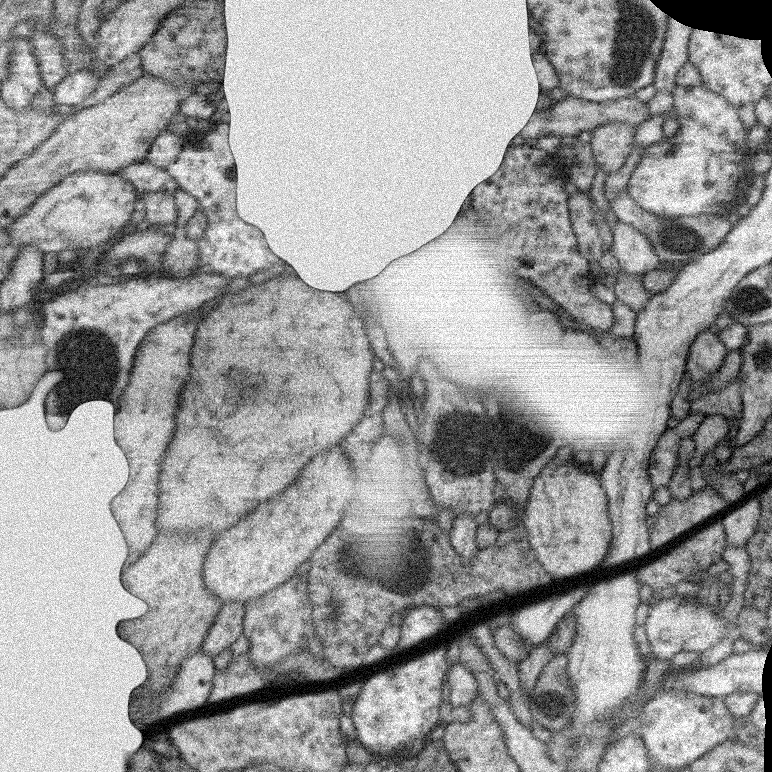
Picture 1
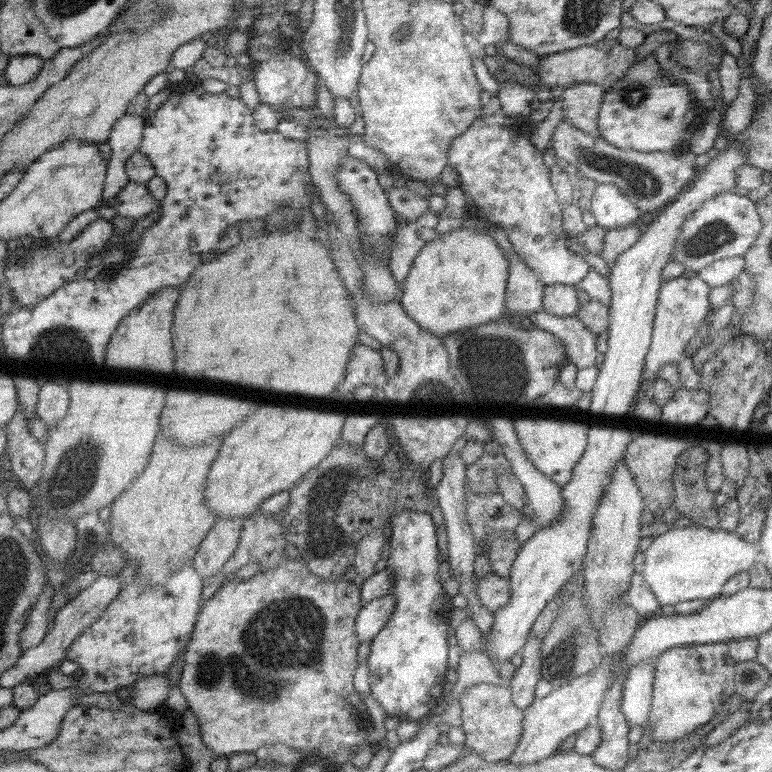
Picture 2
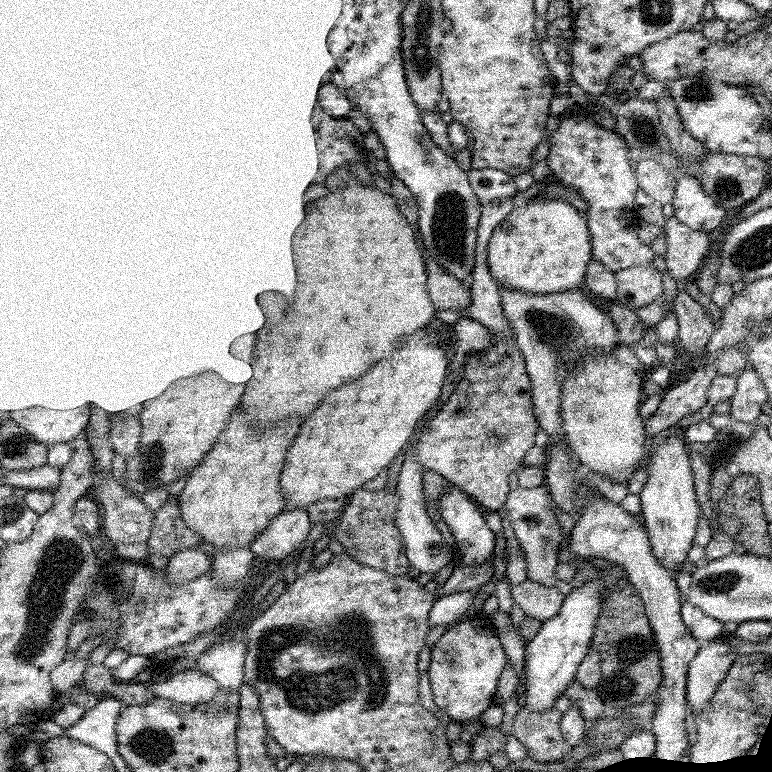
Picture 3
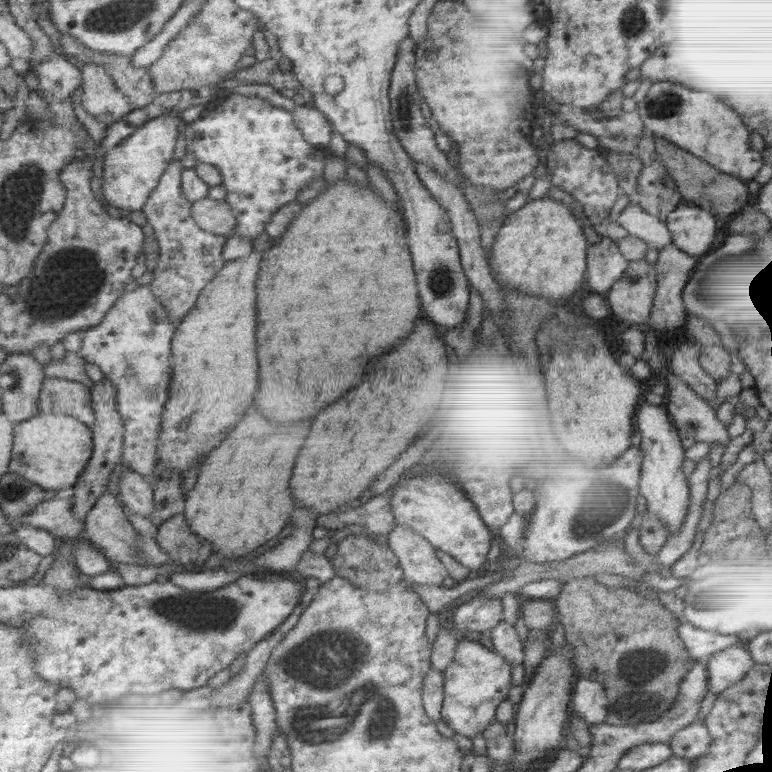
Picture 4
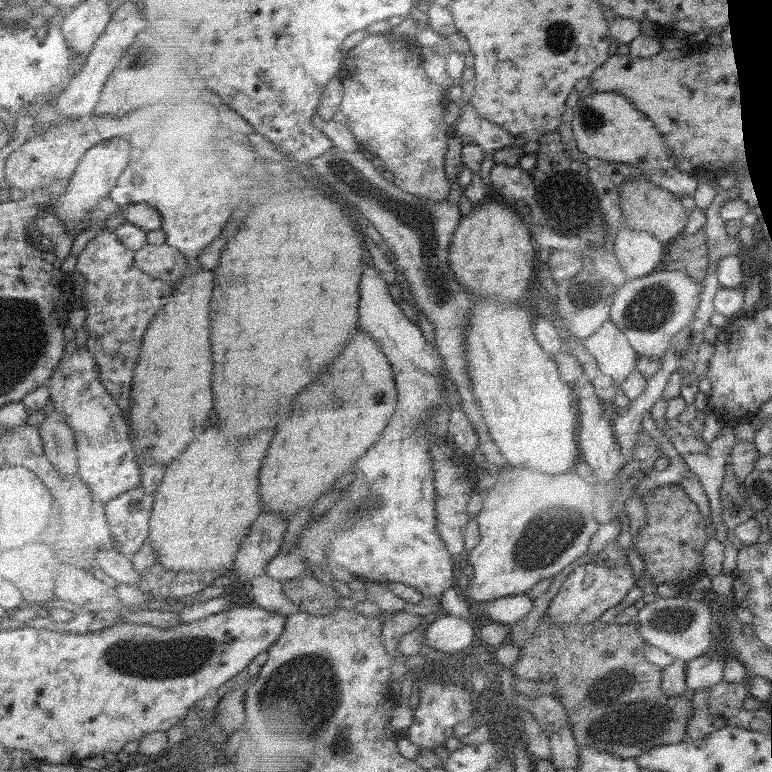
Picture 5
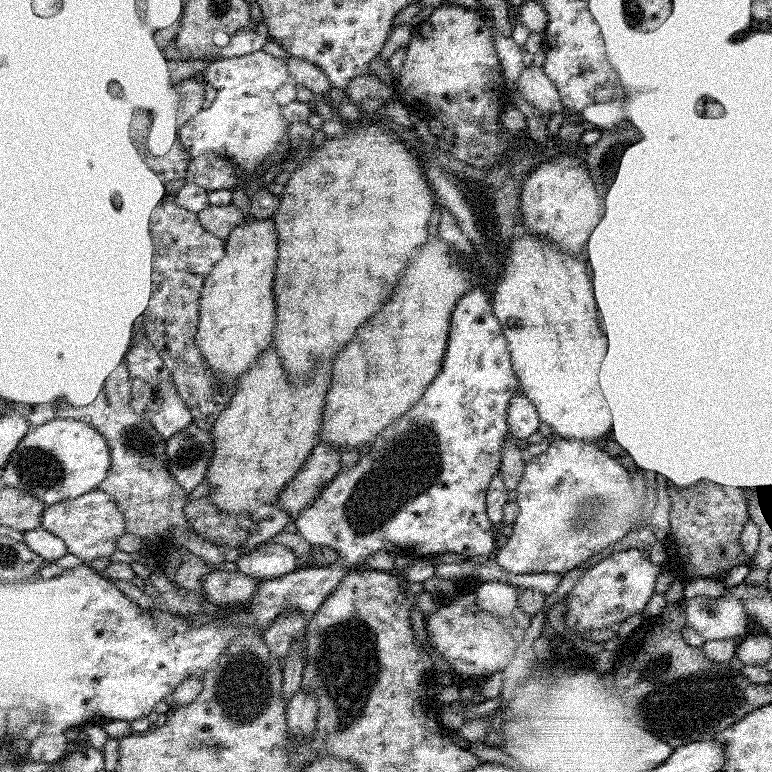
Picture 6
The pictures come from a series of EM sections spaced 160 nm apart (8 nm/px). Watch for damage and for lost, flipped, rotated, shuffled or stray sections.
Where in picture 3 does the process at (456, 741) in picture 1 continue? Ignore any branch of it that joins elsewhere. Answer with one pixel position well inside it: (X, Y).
(539, 733)

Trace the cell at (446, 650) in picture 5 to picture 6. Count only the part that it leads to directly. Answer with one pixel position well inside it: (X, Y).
(498, 599)

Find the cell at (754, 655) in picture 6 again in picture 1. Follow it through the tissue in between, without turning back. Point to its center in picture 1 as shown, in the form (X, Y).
(624, 769)

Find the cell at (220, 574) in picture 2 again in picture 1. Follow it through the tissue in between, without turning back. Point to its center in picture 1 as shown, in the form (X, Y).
(278, 625)

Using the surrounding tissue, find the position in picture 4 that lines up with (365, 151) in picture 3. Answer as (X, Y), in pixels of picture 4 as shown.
(351, 177)

